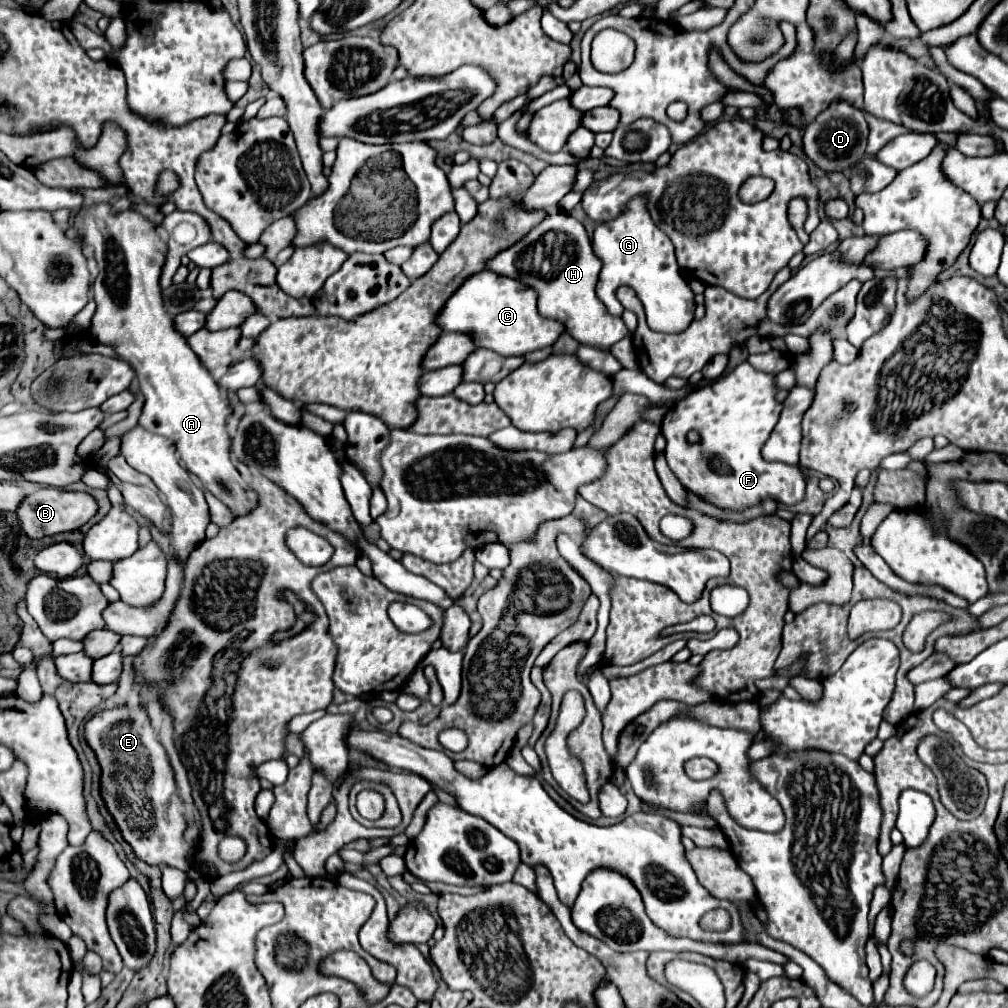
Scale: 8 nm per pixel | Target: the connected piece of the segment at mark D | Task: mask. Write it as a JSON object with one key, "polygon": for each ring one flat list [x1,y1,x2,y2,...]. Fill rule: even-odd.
{"polygon":[[834,102,802,134,806,156,826,172,830,170,840,172,858,164,864,158,866,138,868,138,868,124,864,122,862,112,854,110,854,106,848,102]]}

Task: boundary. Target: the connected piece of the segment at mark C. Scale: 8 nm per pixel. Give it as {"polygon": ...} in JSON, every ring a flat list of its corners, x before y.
{"polygon":[[482,270,462,282,438,312,436,324,442,332,462,332,474,338,476,348,494,350,502,356,522,356,552,346,564,332,556,320,542,318,536,310,536,292,518,280]]}

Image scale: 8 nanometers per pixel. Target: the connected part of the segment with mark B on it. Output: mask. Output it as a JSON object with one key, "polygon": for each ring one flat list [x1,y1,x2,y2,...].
{"polygon":[[38,488,34,492,28,492,26,498,22,498,22,506,18,506,16,510,16,518,28,538,40,540,44,536,78,530,82,524,86,524,96,514,96,510,98,506,94,498,84,492,68,492,60,488]]}

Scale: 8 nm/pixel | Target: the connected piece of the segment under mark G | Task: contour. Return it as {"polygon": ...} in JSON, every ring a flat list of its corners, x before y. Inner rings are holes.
{"polygon":[[634,196,634,200,626,204,626,210,618,218,600,224,592,236,592,250,602,262,596,296,606,304,610,314,622,314,622,304,614,296,616,288,630,286,642,300,648,324,650,328,654,328,654,332,672,334,682,332,690,326,696,310,694,292,680,276,680,266,676,262,670,238,650,218,650,212,646,210,646,196]]}

